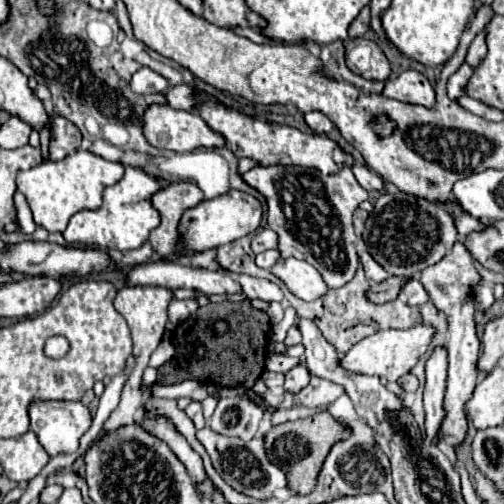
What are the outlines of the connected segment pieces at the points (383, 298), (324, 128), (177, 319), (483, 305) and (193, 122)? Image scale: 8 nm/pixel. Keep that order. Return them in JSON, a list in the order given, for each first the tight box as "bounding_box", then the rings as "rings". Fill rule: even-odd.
[{"bounding_box":[368,276,410,304],"rings":[[[390,276],[384,282],[370,286],[368,298],[370,298],[370,302],[376,302],[376,304],[396,300],[406,282],[410,282],[410,278],[394,278],[394,276]]]},{"bounding_box":[306,112,334,134],"rings":[[[308,112],[308,114],[306,114],[306,124],[308,124],[316,134],[328,134],[328,132],[334,128],[334,124],[330,122],[330,118],[328,118],[326,114],[322,114],[322,112]]]},{"bounding_box":[168,298,198,324],"rings":[[[174,298],[168,306],[168,320],[172,324],[180,324],[188,316],[192,316],[196,310],[198,310],[198,302],[194,298],[188,298],[188,300],[176,300]]]},{"bounding_box":[476,282,494,312],"rings":[[[480,282],[480,284],[476,286],[476,310],[478,310],[478,312],[484,312],[484,310],[488,310],[488,308],[492,306],[492,302],[494,302],[492,288],[490,288],[488,284]]]},{"bounding_box":[142,104,224,152],"rings":[[[150,104],[144,110],[142,122],[144,122],[142,130],[144,130],[146,140],[160,150],[166,148],[166,150],[174,150],[174,152],[188,152],[188,150],[194,150],[200,146],[214,148],[214,146],[224,144],[224,138],[220,134],[216,134],[214,130],[210,130],[210,126],[206,126],[206,122],[198,114],[186,112],[186,110],[174,110],[168,104]]]}]

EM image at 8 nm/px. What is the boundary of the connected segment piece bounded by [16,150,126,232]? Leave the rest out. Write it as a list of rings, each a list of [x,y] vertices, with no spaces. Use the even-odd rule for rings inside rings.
[[[76,150],[60,162],[40,164],[26,172],[18,174],[18,190],[26,196],[32,210],[34,222],[44,226],[48,232],[62,232],[68,226],[68,220],[82,208],[100,208],[102,190],[122,178],[126,166],[122,162],[108,162],[88,150]]]

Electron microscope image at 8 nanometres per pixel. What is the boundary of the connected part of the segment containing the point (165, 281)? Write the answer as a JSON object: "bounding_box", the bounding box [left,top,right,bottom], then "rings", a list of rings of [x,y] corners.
{"bounding_box":[128,262,242,296],"rings":[[[146,262],[128,270],[128,286],[164,286],[196,288],[206,296],[212,294],[236,294],[242,292],[240,284],[230,278],[228,272],[212,272],[204,268],[180,266],[180,262]]]}

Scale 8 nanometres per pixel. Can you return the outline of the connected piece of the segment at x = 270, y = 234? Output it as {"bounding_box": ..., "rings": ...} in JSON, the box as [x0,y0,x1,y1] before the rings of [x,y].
{"bounding_box":[252,228,278,254],"rings":[[[264,228],[260,230],[254,238],[252,238],[252,250],[258,254],[258,252],[264,252],[268,248],[276,248],[278,246],[278,234],[270,228]]]}

